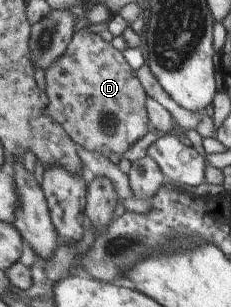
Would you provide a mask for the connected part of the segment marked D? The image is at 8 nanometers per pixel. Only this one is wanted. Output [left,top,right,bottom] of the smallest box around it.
[44,30,151,156]

